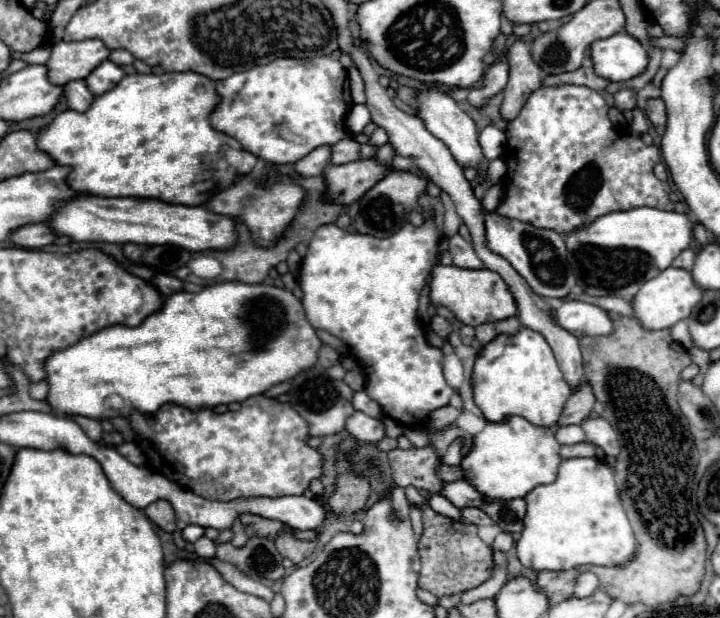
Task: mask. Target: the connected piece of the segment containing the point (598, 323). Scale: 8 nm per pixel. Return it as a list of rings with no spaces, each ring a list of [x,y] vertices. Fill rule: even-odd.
[[[564,300],[558,308],[552,308],[552,320],[576,338],[612,332],[612,320],[606,310],[578,300]]]

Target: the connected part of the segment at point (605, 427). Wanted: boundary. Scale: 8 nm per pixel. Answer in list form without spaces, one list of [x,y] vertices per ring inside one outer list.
[[[586,418],[582,424],[582,430],[586,432],[588,442],[602,448],[606,456],[616,456],[620,452],[620,444],[616,438],[616,432],[604,418]]]

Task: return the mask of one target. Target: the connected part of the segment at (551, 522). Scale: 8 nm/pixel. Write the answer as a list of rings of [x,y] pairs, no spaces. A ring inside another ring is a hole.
[[[598,458],[562,460],[556,482],[536,486],[532,492],[526,494],[524,500],[526,500],[526,516],[522,520],[524,528],[520,532],[520,540],[516,542],[516,552],[526,568],[542,572],[542,570],[572,570],[584,564],[622,566],[634,558],[636,538],[622,508],[614,472],[606,462]]]

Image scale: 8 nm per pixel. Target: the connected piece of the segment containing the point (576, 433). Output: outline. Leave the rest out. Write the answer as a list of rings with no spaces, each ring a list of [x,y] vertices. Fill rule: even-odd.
[[[580,426],[558,428],[558,430],[556,430],[556,438],[558,438],[560,444],[574,444],[574,442],[580,442]],[[564,430],[572,430],[572,432],[564,432]]]

